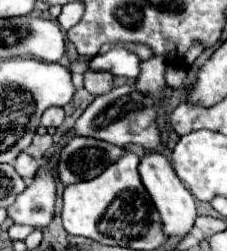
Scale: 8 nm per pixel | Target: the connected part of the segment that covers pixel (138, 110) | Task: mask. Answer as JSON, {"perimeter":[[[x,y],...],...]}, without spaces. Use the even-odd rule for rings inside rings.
{"perimeter":[[[151,57],[149,61],[141,63],[141,75],[133,85],[123,85],[123,87],[111,89],[105,95],[99,95],[77,119],[75,135],[95,137],[117,147],[141,145],[147,151],[157,149],[161,139],[155,125],[155,117],[165,89],[165,65],[167,65],[165,57]]]}

